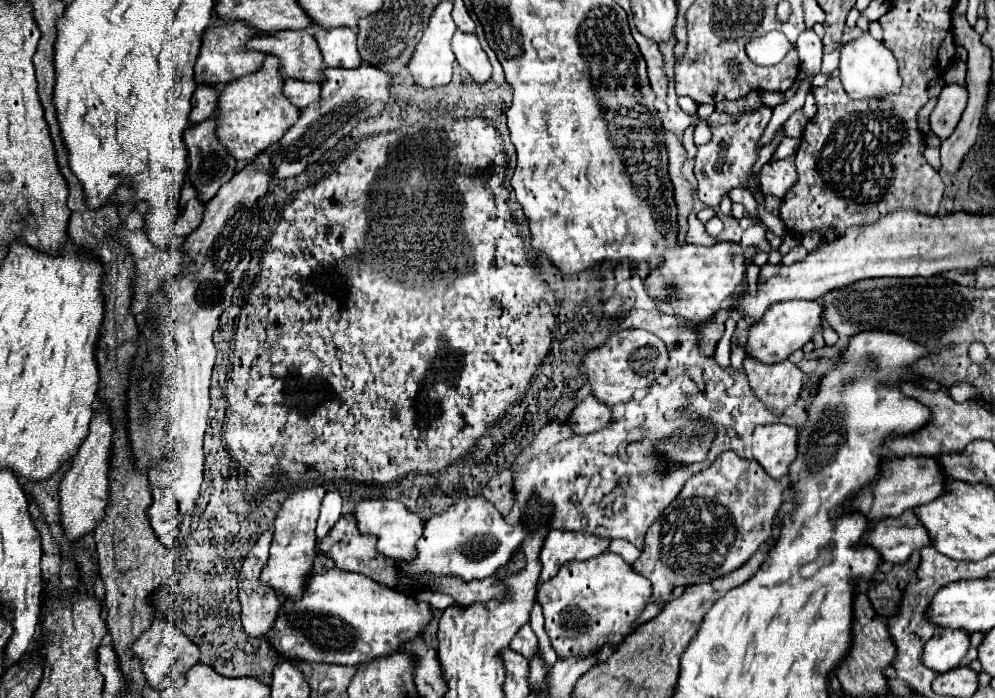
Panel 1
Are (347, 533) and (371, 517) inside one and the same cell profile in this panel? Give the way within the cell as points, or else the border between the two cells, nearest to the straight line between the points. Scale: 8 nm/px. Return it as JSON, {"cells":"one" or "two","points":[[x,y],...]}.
{"cells":"two","points":[[353,514],[356,517],[357,527],[360,529],[361,535],[377,536],[377,551],[380,551],[381,555],[393,558],[399,565]]}

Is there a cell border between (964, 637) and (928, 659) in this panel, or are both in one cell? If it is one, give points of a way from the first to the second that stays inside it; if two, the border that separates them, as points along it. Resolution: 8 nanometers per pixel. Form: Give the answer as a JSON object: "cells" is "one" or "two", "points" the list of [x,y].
{"cells":"one","points":[[939,648]]}

